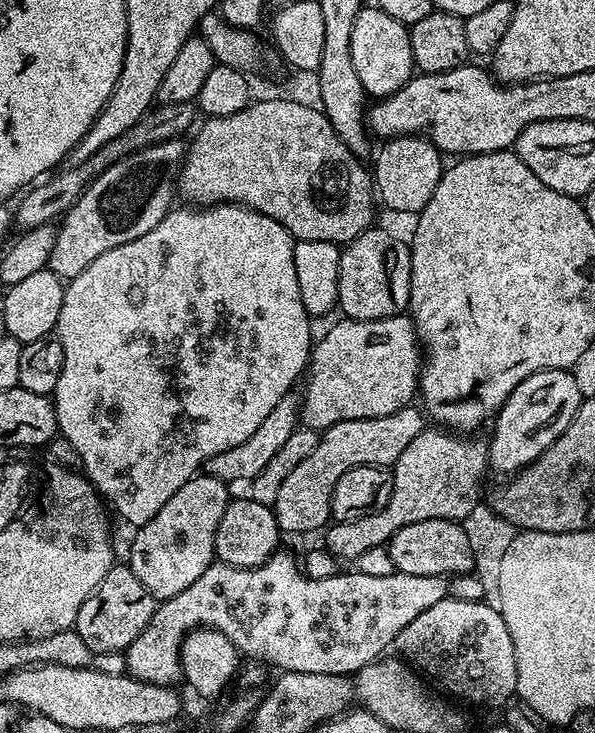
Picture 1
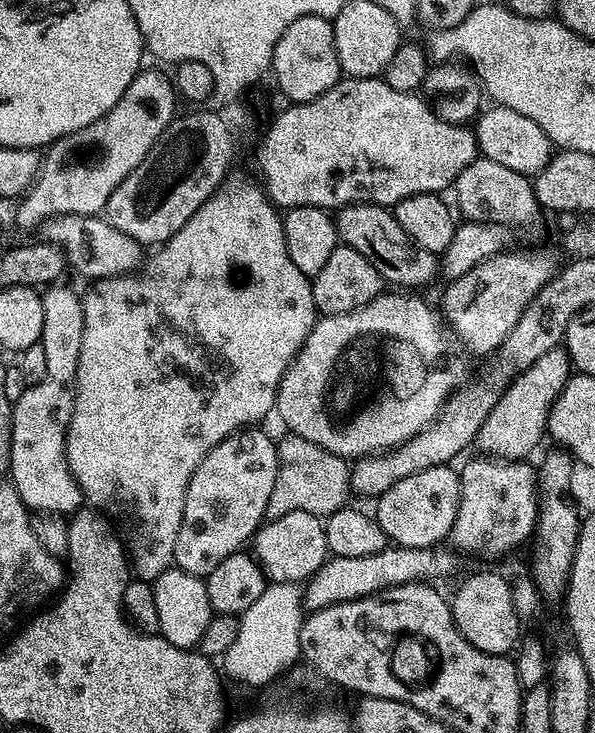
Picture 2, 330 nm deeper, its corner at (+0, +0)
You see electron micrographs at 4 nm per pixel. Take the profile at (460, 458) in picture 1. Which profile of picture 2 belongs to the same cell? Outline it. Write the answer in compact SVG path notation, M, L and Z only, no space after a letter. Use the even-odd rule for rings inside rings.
M563 347L550 350L529 364L509 383L503 395L495 403L493 410L487 415L482 430L476 439L485 455L518 462L528 458L528 454L545 437L549 411L558 394L566 386L574 369L567 351Z

